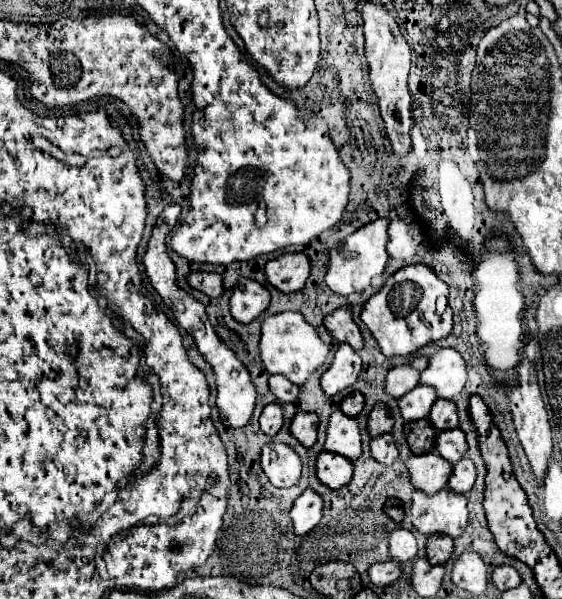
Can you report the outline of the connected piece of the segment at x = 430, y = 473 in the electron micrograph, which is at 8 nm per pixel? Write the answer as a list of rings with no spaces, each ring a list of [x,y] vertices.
[[[423,453],[411,455],[407,459],[407,469],[415,489],[433,495],[447,487],[447,477],[451,477],[453,465],[443,461],[443,457],[437,457],[437,453]]]

